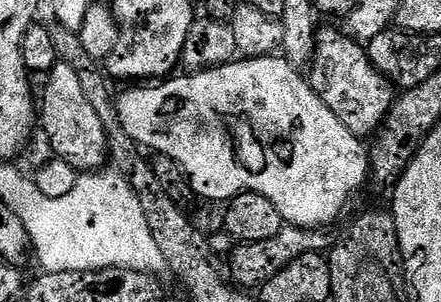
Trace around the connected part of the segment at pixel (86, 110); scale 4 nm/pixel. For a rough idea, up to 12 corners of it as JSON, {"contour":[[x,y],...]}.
{"contour":[[62,62],[46,76],[41,127],[80,173],[109,163],[106,127]]}

